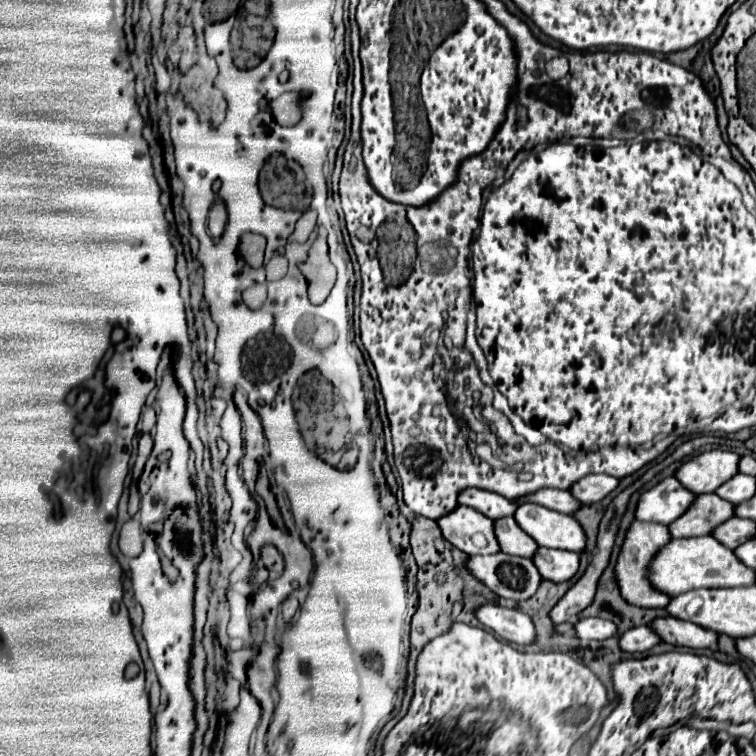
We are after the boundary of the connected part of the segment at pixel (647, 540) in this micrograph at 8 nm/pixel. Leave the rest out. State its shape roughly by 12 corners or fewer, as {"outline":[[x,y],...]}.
{"outline":[[632,522],[616,564],[626,602],[666,608],[648,580],[670,540],[668,526]]}

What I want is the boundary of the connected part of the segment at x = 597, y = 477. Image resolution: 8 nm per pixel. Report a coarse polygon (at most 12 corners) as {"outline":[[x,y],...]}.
{"outline":[[606,474],[584,476],[572,486],[582,504],[604,500],[618,486]]}

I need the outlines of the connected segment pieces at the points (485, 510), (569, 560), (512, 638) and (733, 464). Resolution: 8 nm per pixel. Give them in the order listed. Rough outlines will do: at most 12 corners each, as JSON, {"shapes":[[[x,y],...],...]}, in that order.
{"shapes":[[[468,488],[458,504],[490,520],[514,516],[516,504],[488,490]],[[538,548],[534,564],[558,584],[576,576],[580,556]],[[486,604],[476,618],[510,644],[536,642],[534,622],[516,608]],[[710,450],[684,462],[676,478],[696,494],[716,492],[740,456]]]}

